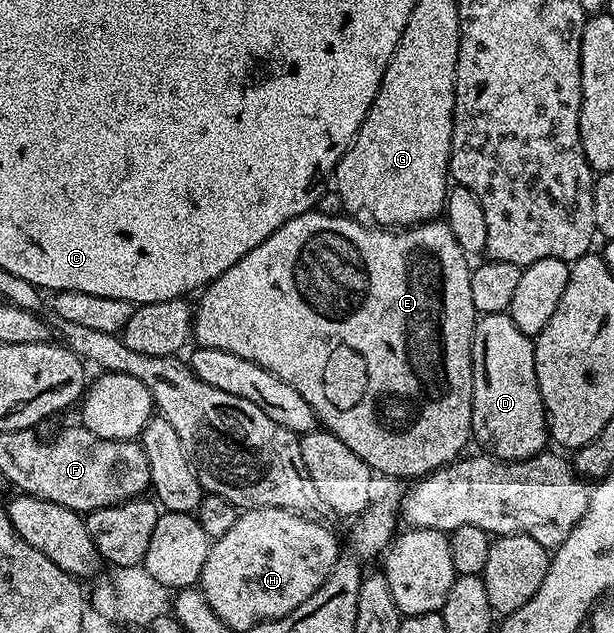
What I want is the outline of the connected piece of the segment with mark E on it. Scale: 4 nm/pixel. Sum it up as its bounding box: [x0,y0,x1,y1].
[191,212,479,480]

